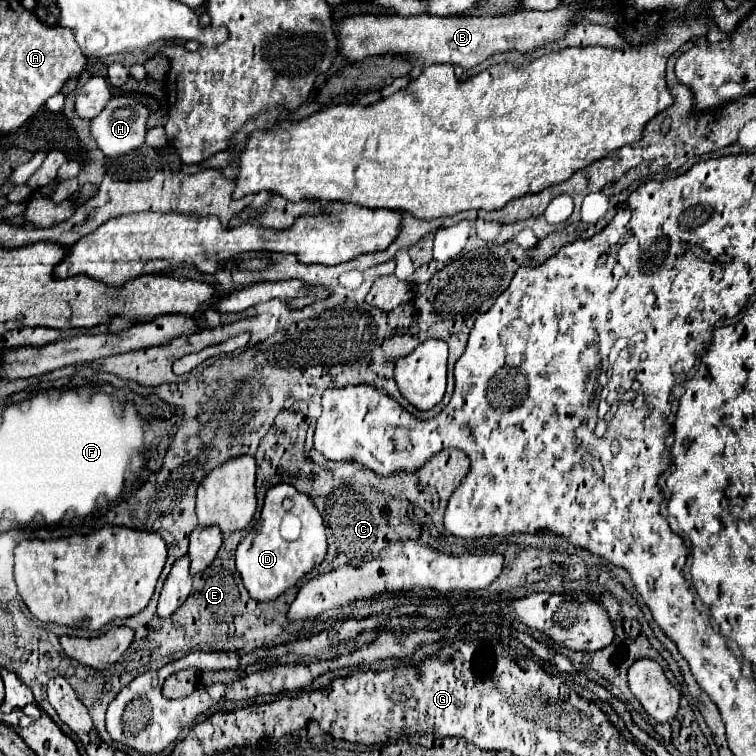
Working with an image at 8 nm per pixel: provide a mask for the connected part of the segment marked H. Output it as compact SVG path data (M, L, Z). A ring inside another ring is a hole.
M118 96L92 120L92 134L106 156L138 150L146 138L148 108L132 98Z

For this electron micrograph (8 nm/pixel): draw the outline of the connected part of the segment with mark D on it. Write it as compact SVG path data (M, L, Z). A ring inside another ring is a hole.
M276 484L266 494L258 526L236 548L236 568L248 594L256 602L272 602L280 594L292 590L308 572L322 564L326 546L326 526L312 500L290 484ZM288 512L298 516L302 522L300 538L294 542L288 542L280 536L280 522Z

